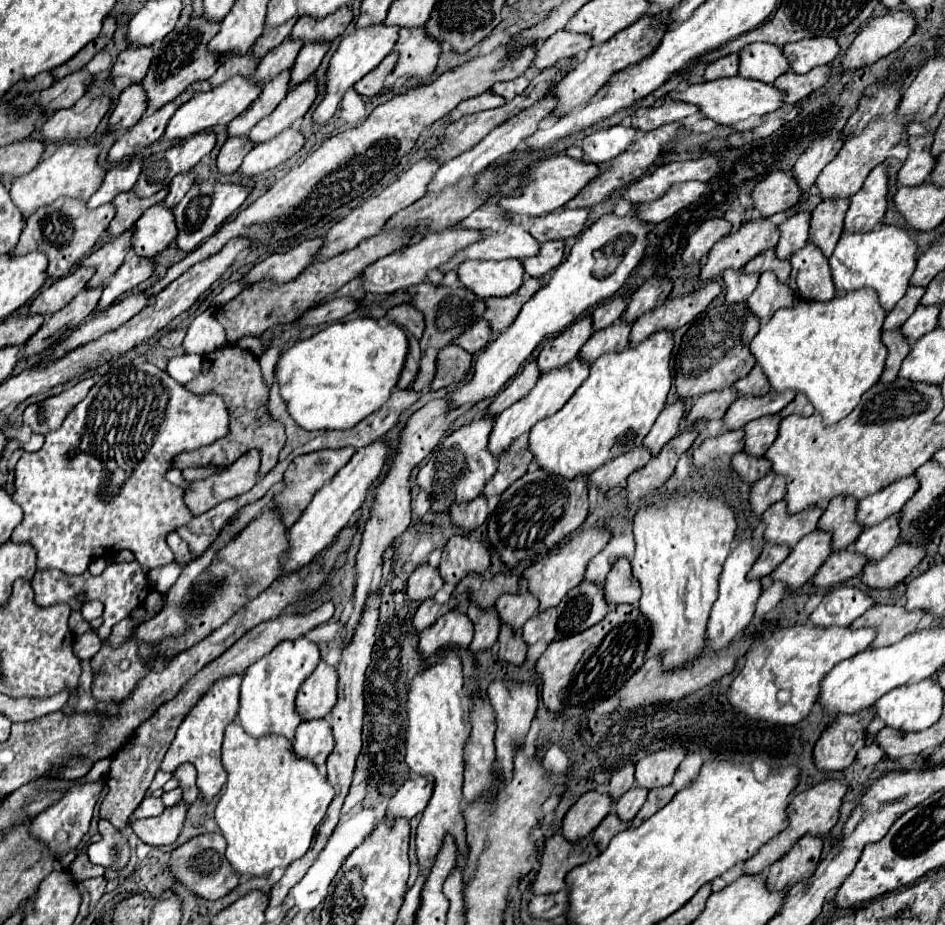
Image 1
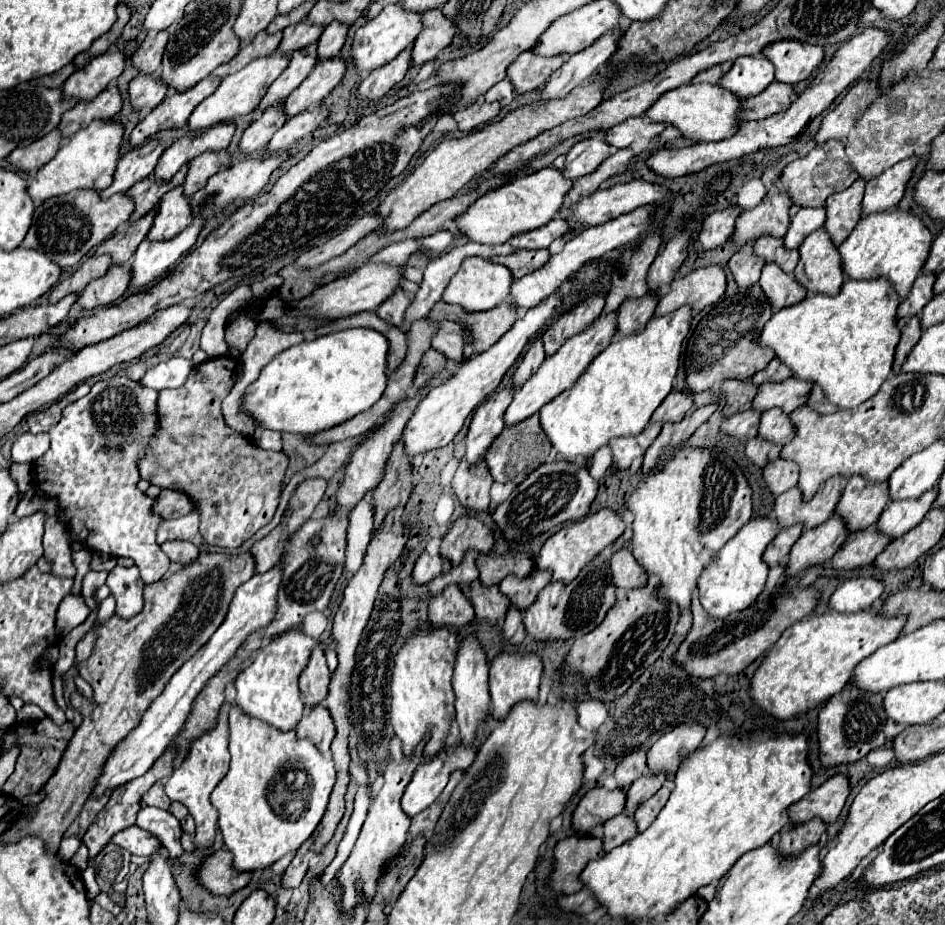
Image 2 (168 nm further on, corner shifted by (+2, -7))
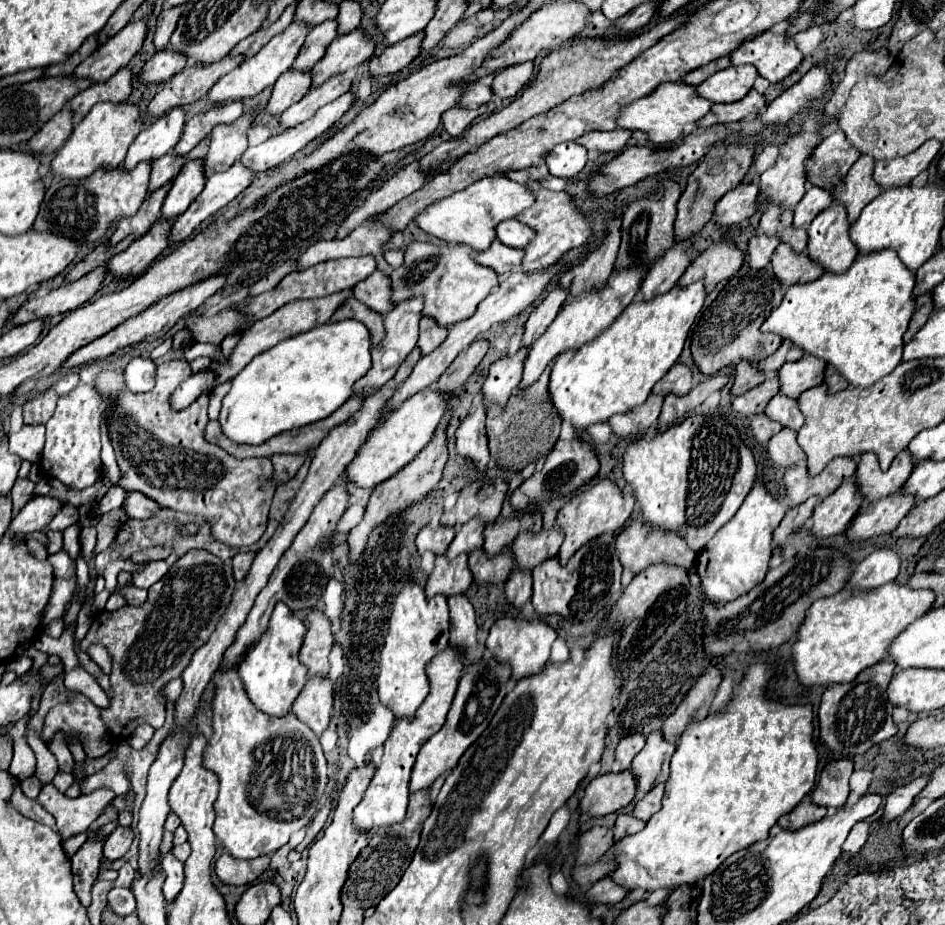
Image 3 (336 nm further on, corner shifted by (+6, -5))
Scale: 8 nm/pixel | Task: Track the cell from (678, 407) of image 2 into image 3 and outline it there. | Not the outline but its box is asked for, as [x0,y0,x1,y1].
[653,362,693,396]

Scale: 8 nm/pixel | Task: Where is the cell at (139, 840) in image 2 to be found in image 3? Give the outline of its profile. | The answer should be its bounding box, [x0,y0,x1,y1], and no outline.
[103,826,133,862]

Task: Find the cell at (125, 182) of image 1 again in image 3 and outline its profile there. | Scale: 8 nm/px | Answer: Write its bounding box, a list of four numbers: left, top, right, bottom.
[123,108,187,170]

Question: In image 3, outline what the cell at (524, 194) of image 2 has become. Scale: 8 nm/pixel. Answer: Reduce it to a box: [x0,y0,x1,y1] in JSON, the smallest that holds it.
[415,176,535,252]

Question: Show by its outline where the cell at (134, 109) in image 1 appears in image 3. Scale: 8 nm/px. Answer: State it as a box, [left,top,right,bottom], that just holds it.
[139,48,187,84]

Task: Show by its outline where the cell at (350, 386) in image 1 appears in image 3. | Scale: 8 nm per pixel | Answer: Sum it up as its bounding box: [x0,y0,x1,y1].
[219,320,371,444]

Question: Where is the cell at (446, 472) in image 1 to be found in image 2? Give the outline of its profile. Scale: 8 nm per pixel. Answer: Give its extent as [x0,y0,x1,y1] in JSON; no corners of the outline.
[463,388,511,464]

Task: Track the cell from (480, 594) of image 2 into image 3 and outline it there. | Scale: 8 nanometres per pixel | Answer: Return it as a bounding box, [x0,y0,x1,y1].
[469,546,513,582]

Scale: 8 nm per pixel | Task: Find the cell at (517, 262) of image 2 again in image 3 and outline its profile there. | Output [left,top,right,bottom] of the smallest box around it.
[475,240,523,276]

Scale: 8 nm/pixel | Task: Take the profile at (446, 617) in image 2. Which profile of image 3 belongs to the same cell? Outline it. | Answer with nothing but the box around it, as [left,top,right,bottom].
[425,554,473,596]

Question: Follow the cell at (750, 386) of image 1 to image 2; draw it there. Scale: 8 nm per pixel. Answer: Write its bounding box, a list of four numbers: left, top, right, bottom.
[751,358,791,386]

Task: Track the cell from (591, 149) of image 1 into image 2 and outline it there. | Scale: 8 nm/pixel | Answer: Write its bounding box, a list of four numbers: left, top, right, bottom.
[563,138,611,180]

